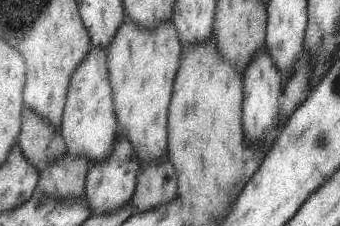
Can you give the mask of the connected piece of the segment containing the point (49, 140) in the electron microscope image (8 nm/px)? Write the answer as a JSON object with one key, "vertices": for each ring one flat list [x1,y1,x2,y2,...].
{"vertices":[[23,106,21,110,16,144,25,160,38,170,66,152,60,128,53,128,49,122,37,116,37,112,33,112,27,106]]}

